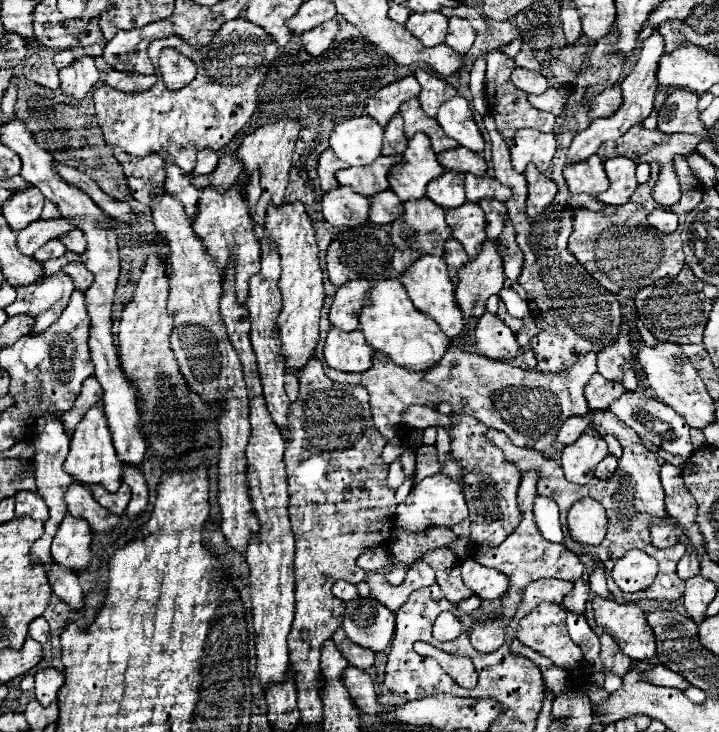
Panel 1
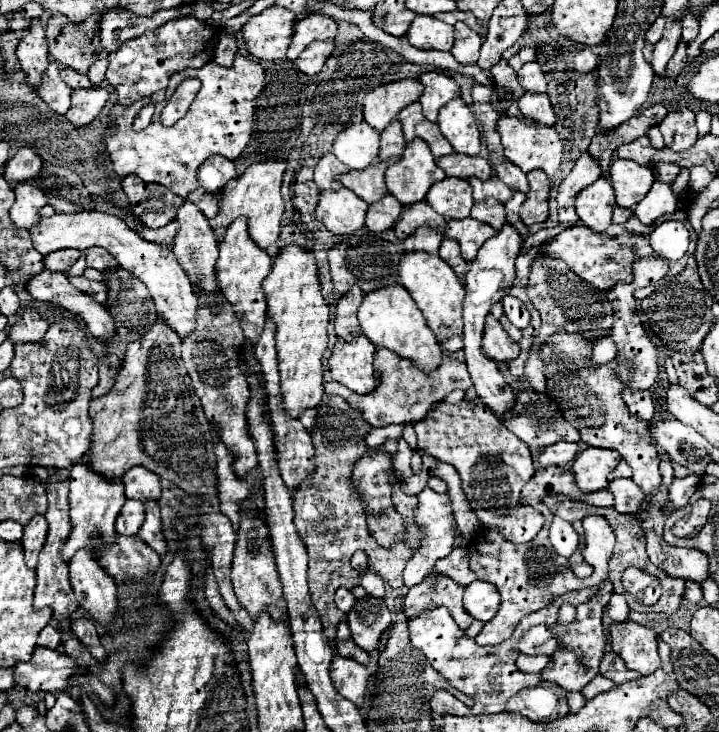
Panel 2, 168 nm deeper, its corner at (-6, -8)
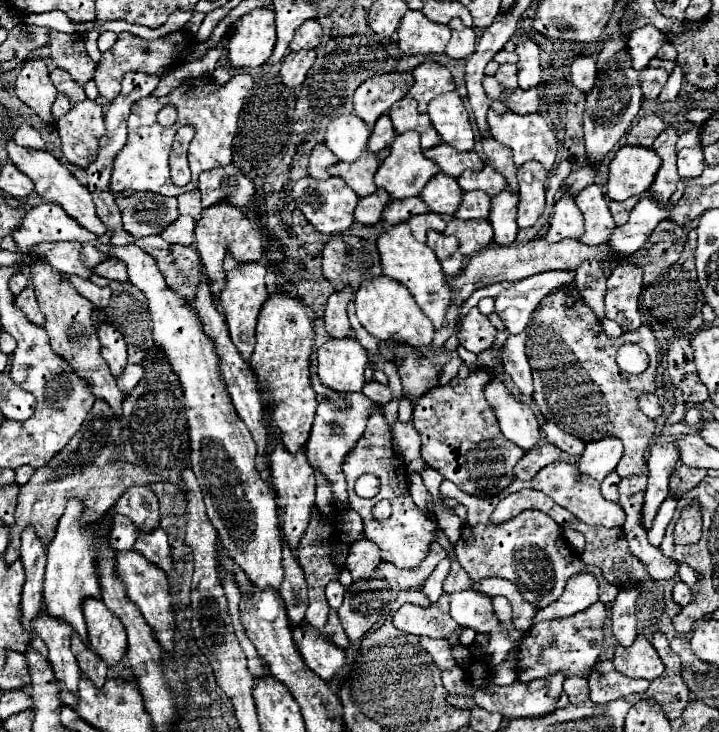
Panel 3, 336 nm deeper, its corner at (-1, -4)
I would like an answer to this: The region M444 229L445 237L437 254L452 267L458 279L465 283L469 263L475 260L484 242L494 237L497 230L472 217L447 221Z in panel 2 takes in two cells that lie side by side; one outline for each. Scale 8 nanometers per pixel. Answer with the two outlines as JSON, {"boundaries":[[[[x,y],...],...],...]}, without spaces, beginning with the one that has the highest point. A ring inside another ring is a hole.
{"boundaries":[[[[472,217],[447,221],[444,229],[445,237],[458,240],[462,256],[467,263],[474,261],[484,242],[497,234],[497,230],[492,226]]],[[[444,237],[437,254],[440,255],[440,258],[442,258],[444,262],[447,262],[450,267],[452,267],[458,279],[460,279],[462,283],[465,283],[465,276],[469,269],[469,263],[465,262],[462,256],[458,240]]]]}

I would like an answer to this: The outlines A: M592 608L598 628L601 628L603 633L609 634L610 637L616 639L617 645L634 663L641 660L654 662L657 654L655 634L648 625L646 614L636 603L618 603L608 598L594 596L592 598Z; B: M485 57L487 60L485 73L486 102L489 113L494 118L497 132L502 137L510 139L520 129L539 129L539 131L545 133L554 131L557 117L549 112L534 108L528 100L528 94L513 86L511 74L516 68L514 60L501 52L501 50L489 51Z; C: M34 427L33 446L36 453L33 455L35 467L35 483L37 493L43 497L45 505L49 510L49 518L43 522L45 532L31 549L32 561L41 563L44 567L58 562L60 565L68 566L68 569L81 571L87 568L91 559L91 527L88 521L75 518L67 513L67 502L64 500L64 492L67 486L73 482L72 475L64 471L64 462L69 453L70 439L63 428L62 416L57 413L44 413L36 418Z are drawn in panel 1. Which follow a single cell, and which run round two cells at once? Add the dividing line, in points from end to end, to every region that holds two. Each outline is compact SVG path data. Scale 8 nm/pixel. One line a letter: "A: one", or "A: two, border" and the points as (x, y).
A: one
B: one
C: two, border (66, 512), (57, 526), (51, 541), (50, 555), (53, 561)

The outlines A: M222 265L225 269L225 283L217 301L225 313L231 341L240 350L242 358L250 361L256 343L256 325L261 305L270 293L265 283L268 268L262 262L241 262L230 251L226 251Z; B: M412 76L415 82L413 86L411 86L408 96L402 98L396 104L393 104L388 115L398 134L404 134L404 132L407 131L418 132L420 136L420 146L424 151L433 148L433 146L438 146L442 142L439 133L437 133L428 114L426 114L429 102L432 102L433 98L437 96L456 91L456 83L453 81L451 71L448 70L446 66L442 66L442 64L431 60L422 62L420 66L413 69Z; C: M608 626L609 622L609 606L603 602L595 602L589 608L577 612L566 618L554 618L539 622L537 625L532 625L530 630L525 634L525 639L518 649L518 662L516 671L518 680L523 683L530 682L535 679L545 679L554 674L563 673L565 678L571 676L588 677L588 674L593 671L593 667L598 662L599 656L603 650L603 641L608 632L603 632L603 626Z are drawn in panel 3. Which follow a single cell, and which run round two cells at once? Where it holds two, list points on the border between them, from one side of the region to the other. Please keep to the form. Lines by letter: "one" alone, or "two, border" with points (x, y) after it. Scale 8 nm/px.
A: one
B: two, border (408, 95), (416, 101), (417, 109), (421, 113), (425, 113)
C: one

